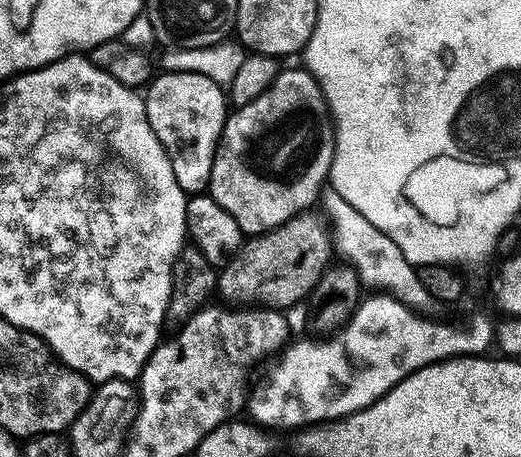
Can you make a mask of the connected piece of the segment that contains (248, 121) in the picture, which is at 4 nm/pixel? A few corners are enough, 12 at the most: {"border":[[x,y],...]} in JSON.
{"border":[[280,69],[232,109],[209,193],[245,236],[320,201],[335,128]]}

